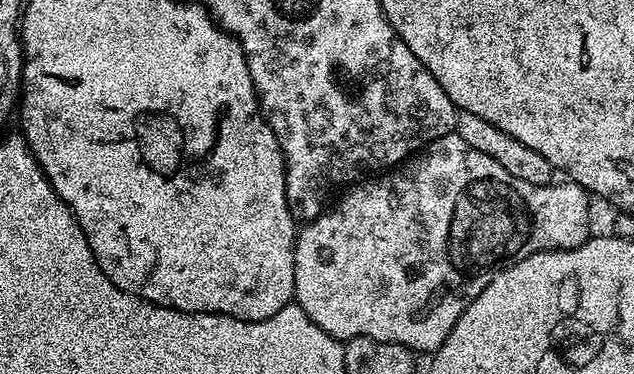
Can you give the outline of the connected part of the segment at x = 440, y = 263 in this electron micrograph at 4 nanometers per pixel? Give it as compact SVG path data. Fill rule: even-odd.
M455 134L433 140L420 154L412 157L408 166L401 166L396 170L386 171L376 178L365 178L354 183L348 189L350 192L333 209L330 207L328 210L322 211L316 220L306 223L305 229L302 227L298 231L297 239L293 245L293 261L295 262L293 295L295 302L307 314L307 318L311 318L311 322L315 322L315 326L319 326L328 336L334 336L339 341L350 340L352 336L370 336L379 342L402 344L403 347L417 354L420 352L432 354L437 351L439 346L443 346L447 334L451 334L451 330L455 326L455 322L459 322L463 310L467 310L469 303L493 281L494 273L502 266L508 265L514 260L527 258L536 252L551 252L559 248L578 248L580 244L585 243L590 235L590 193L572 182L557 183L532 184L525 182L523 178L515 178L515 174L507 174L507 170L503 170L503 166L499 166L499 162L495 162L495 158L487 158L487 154L469 148L467 142L463 142L463 138L459 138Z

